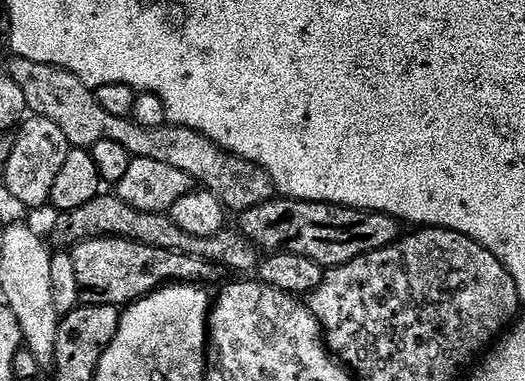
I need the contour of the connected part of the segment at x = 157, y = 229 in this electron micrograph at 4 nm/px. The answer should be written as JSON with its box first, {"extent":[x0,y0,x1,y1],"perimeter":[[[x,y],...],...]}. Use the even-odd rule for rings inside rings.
{"extent":[53,194,259,274],"perimeter":[[[102,194],[91,198],[87,206],[64,213],[60,219],[53,236],[61,246],[72,246],[81,240],[94,240],[100,236],[118,236],[121,240],[134,240],[143,246],[155,246],[159,250],[182,252],[184,256],[197,256],[200,260],[210,260],[212,264],[231,268],[237,272],[235,274],[252,273],[259,264],[259,249],[239,230],[211,234],[211,238],[197,238],[195,234],[187,234],[186,231],[179,230],[179,226],[175,226],[175,222],[168,214],[135,210],[135,206],[127,206],[127,202],[123,202],[115,194],[109,196]]]}

